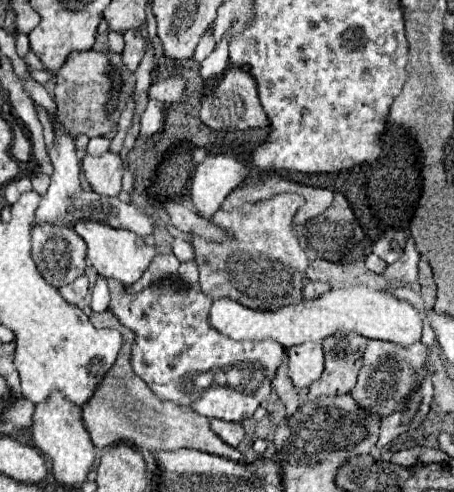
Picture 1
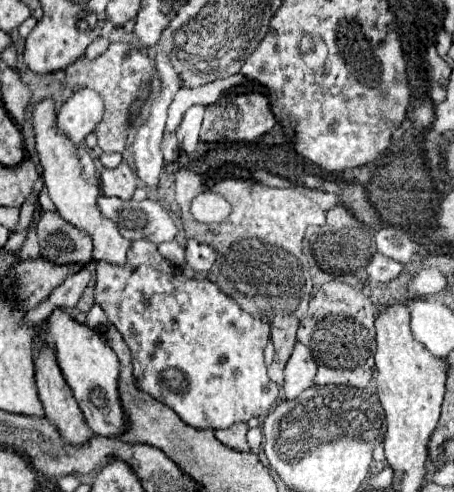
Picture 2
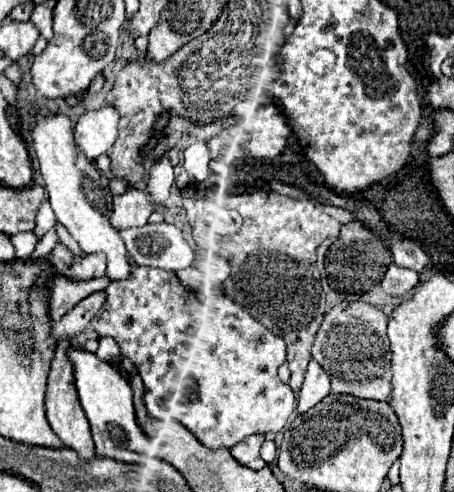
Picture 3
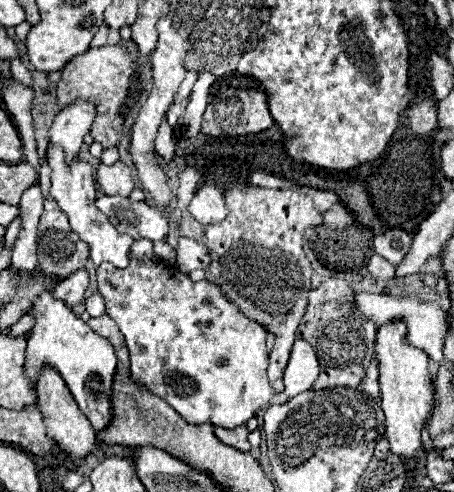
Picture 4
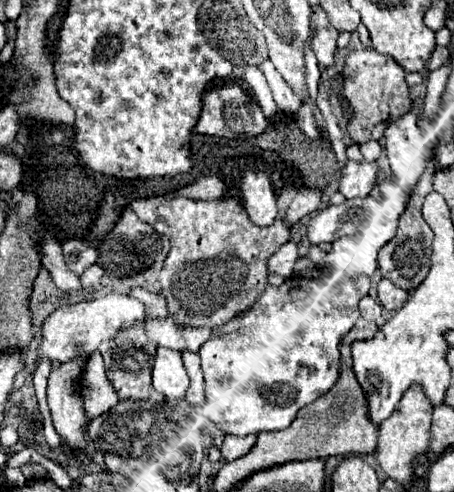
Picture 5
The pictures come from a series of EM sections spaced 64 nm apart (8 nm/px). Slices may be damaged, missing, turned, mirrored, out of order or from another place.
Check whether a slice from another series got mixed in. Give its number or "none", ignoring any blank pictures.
none

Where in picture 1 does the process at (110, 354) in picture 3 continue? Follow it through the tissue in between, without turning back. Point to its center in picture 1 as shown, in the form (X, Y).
(100, 300)

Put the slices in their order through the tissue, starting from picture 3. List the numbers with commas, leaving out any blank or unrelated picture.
3, 2, 4, 5, 1

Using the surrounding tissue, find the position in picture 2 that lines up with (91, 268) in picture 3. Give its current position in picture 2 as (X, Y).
(80, 244)

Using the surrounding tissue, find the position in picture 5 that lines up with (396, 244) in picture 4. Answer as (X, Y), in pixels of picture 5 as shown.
(73, 255)

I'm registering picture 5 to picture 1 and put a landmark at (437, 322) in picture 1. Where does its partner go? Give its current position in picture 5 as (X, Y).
(34, 334)

